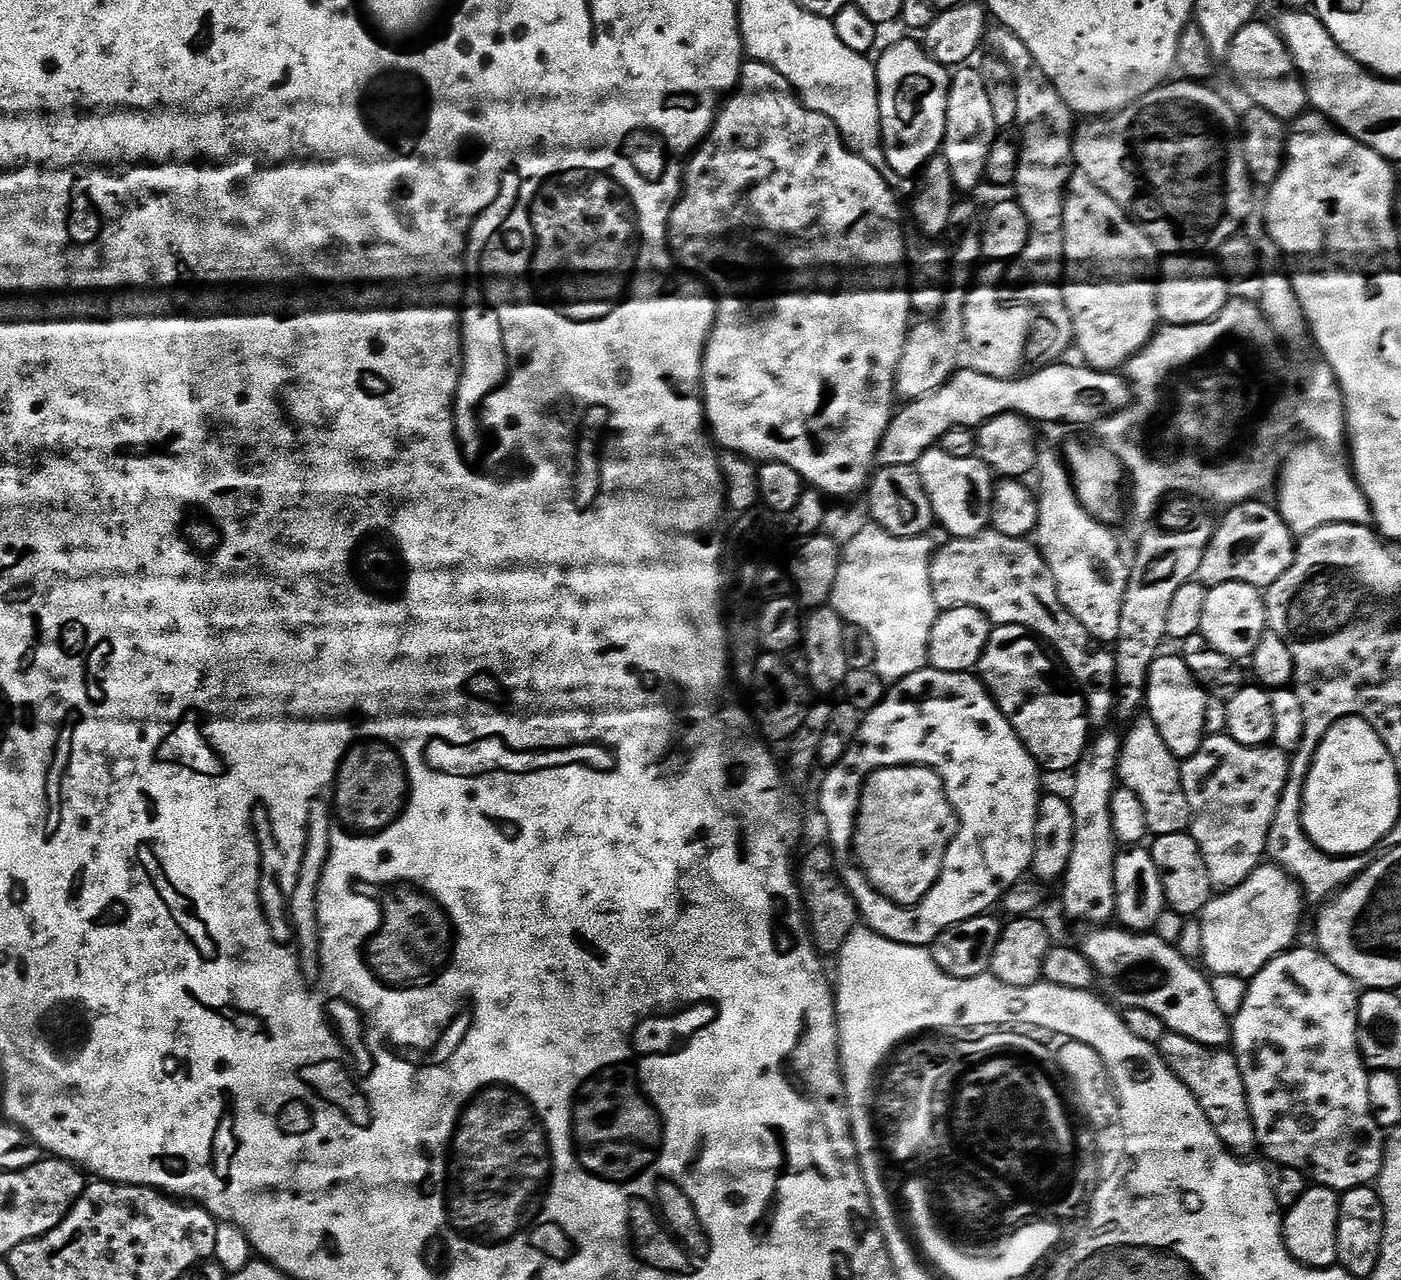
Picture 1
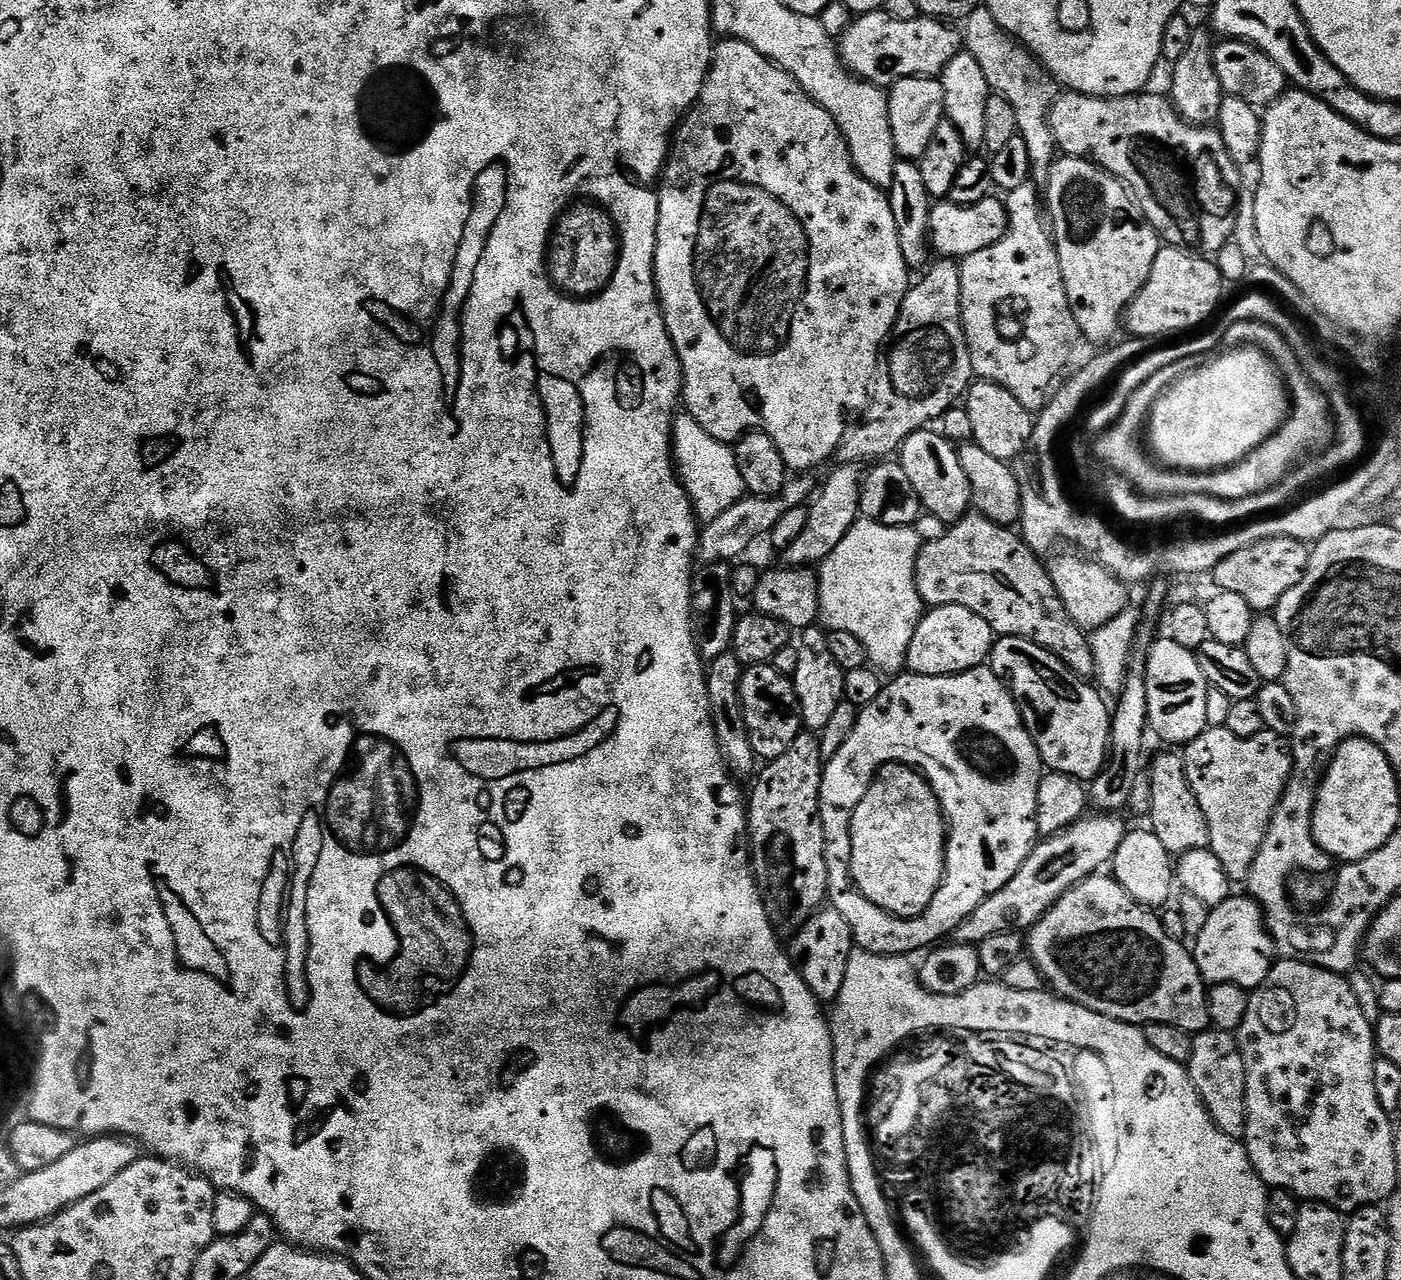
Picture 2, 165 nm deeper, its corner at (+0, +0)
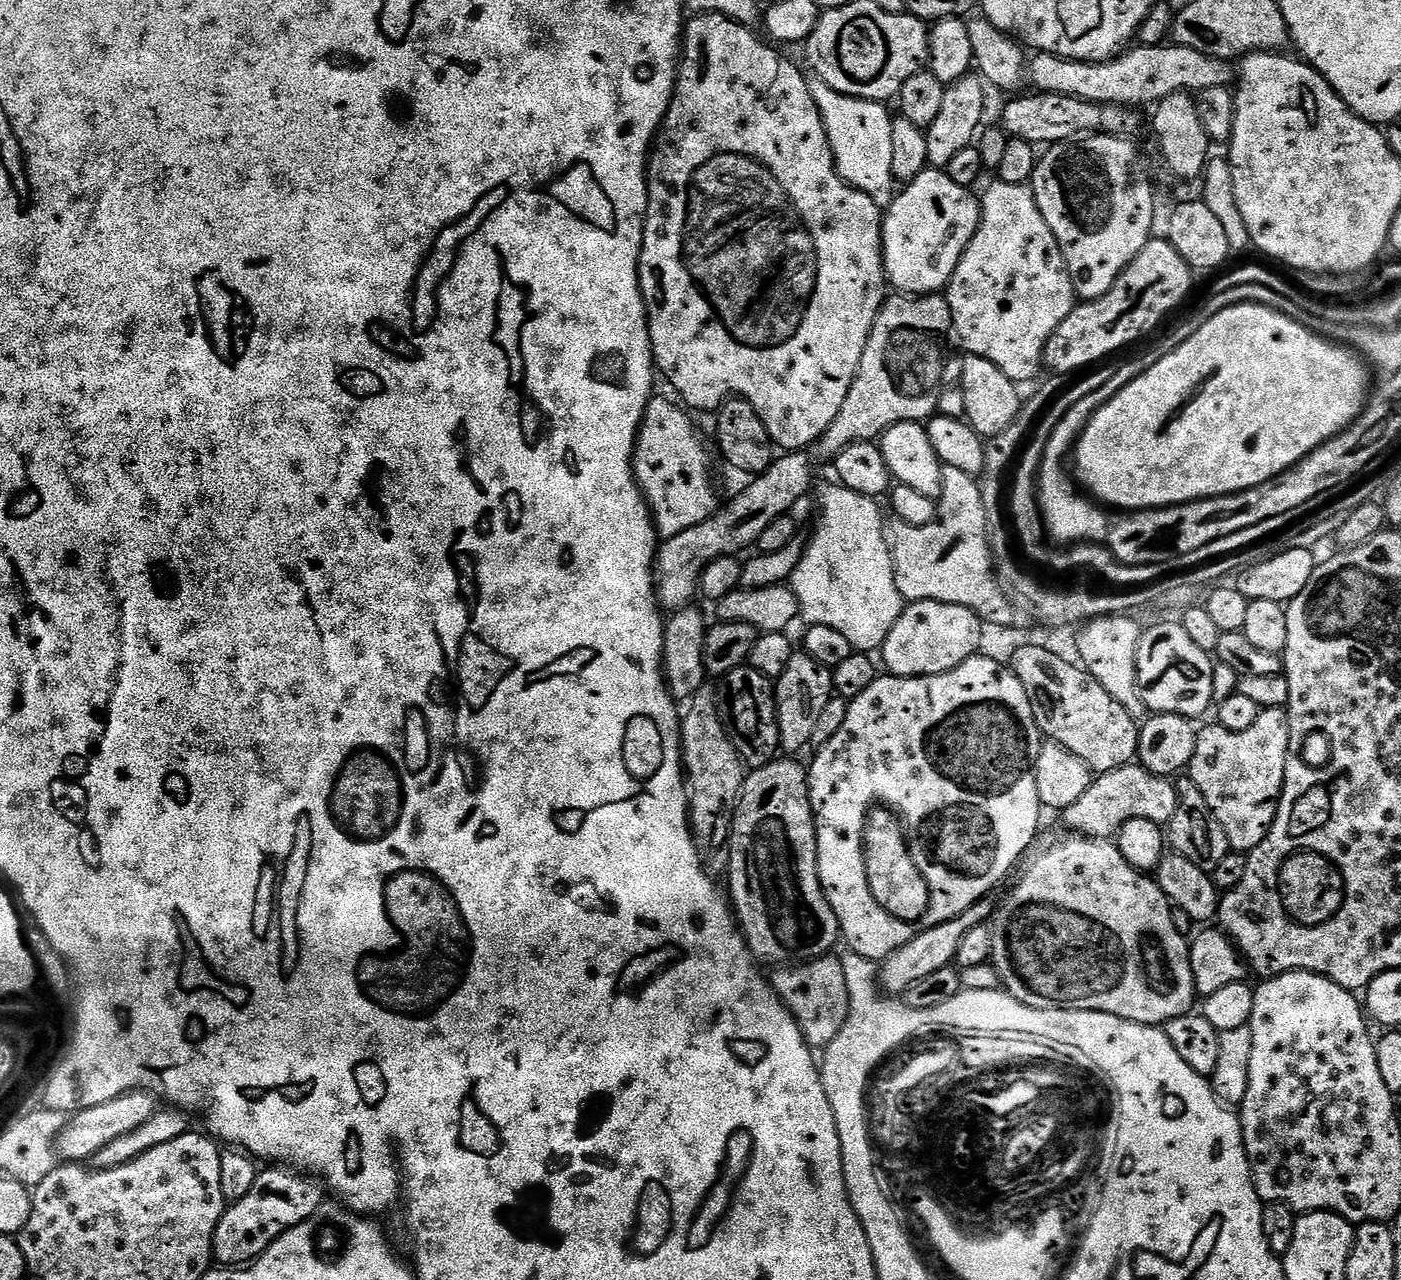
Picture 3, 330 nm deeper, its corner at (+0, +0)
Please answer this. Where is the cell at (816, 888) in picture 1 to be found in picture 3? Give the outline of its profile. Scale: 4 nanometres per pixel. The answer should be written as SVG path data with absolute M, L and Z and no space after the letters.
M829 954L821 960L777 968L780 969L776 973L771 973L771 986L779 994L780 1001L788 1007L788 1013L798 1022L802 1038L813 1050L828 1049L830 1042L838 1038L838 1030L846 1026L850 1010L850 990L846 990L846 974L842 970L841 957Z

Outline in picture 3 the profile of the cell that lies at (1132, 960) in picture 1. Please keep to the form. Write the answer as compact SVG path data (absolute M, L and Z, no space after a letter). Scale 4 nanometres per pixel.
M1068 834L1065 840L1057 842L1053 848L1048 848L1044 856L1040 856L1024 872L1024 877L1017 882L1009 894L1008 900L1012 904L1020 904L1012 913L997 907L990 917L990 931L992 933L991 965L1000 976L1003 991L1008 992L1018 1002L1026 1006L1034 1006L1042 1010L1051 1008L1065 1008L1066 1010L1090 1010L1091 1012L1105 1012L1114 1014L1123 1020L1132 1020L1135 1024L1149 1026L1163 1026L1168 1021L1179 1016L1189 1015L1193 1011L1192 1003L1198 1000L1194 986L1194 974L1190 966L1190 944L1174 926L1172 917L1172 903L1151 875L1140 872L1126 858L1122 858L1115 843L1107 840L1089 840L1087 836Z

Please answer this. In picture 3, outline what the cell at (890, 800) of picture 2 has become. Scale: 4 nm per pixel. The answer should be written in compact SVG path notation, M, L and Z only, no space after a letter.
M873 811L869 815L868 826L864 829L864 861L870 894L874 894L878 906L882 906L882 910L886 910L894 918L916 924L927 917L932 895L921 865L916 865L915 858L908 856L908 844L904 841L903 830L900 829L901 821L891 811L880 811Z

